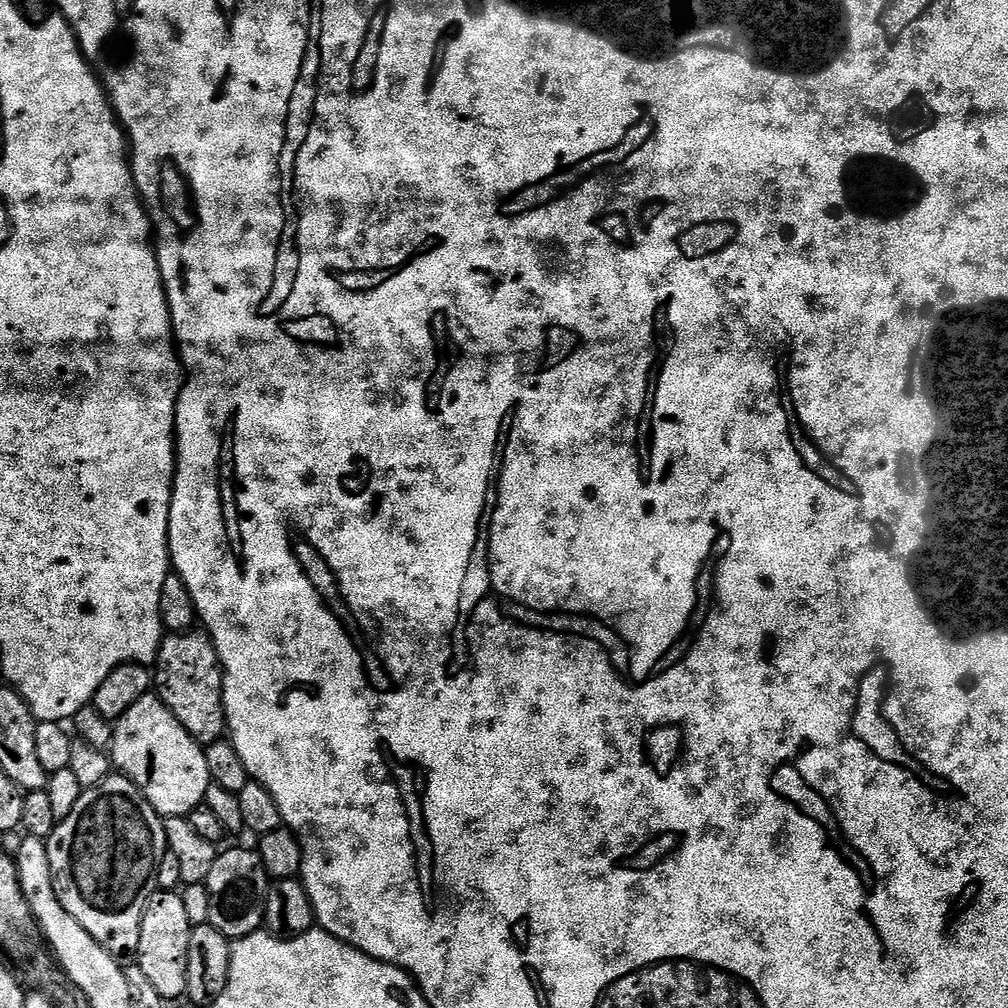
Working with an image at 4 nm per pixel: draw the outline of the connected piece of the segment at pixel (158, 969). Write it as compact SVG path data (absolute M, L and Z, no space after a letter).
M158 890L146 902L146 910L142 918L142 934L135 955L142 974L150 981L150 986L158 990L160 997L166 1002L172 1002L188 991L186 986L186 962L190 954L190 934L193 926L181 893L176 890Z

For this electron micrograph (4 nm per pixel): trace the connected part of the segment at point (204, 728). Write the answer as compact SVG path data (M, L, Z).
M203 631L165 635L154 665L154 692L200 745L225 739L224 670L212 640Z

